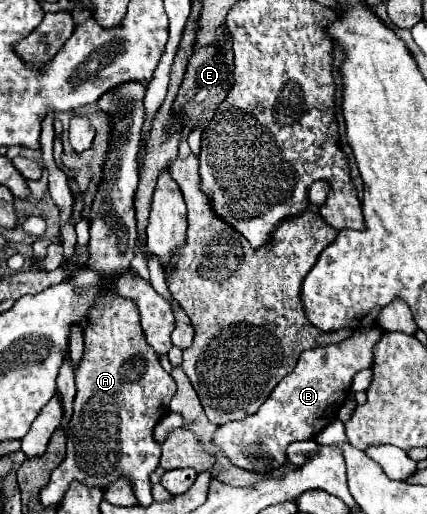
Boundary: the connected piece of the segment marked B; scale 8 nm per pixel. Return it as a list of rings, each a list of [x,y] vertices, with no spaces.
[[[379,327],[357,329],[353,337],[337,345],[303,351],[295,369],[273,389],[255,415],[217,427],[213,435],[217,451],[221,451],[233,465],[247,471],[271,473],[273,469],[283,467],[287,463],[285,449],[289,443],[313,439],[313,435],[337,419],[337,413],[351,389],[353,375],[371,367],[373,345],[381,339],[381,335],[383,331]]]

